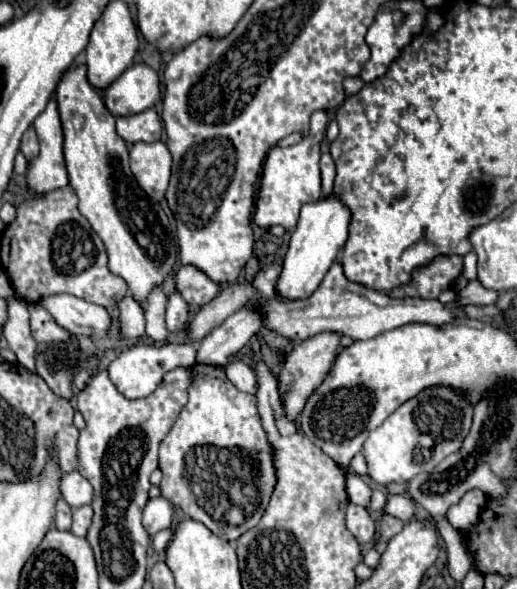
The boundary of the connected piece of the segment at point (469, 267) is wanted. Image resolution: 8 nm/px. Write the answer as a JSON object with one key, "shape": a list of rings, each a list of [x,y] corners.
{"shape":[[[468,252],[464,256],[464,272],[462,272],[462,276],[468,278],[468,280],[476,278],[476,254],[474,252]]]}

